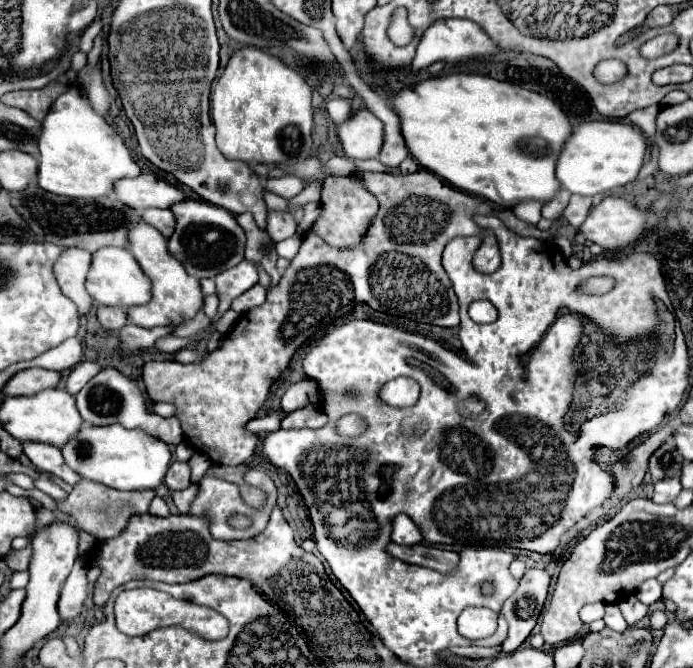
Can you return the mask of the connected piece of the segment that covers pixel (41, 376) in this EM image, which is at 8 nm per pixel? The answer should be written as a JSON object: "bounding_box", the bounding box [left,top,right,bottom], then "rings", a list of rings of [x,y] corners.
{"bounding_box":[1,369,59,395],"rings":[[[23,369],[15,373],[1,389],[3,395],[35,395],[59,383],[59,371],[49,369]]]}

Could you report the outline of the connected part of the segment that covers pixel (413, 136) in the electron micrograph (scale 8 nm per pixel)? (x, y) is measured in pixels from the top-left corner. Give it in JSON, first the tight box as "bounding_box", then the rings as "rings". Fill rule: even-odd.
{"bounding_box":[391,73,571,209],"rings":[[[451,73],[401,89],[391,95],[391,103],[401,119],[401,135],[411,157],[419,167],[439,175],[449,185],[485,197],[505,209],[513,209],[523,199],[549,201],[559,191],[555,161],[561,143],[571,135],[571,123],[553,99],[485,75]]]}

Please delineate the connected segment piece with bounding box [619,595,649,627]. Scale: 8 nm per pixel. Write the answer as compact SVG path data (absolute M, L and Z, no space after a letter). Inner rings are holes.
M631 595L631 597L625 599L625 601L621 601L621 603L619 603L619 609L621 609L627 625L631 625L631 627L633 627L637 621L641 621L641 619L647 615L647 611L649 611L649 607L643 605L635 595Z

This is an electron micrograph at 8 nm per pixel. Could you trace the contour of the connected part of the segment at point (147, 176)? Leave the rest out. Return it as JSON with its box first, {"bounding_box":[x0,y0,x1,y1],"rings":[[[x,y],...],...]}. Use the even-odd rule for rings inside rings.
{"bounding_box":[113,173,185,209],"rings":[[[141,173],[139,177],[127,177],[113,183],[115,197],[131,207],[131,209],[169,209],[173,203],[185,199],[185,193],[161,179],[153,173]]]}

